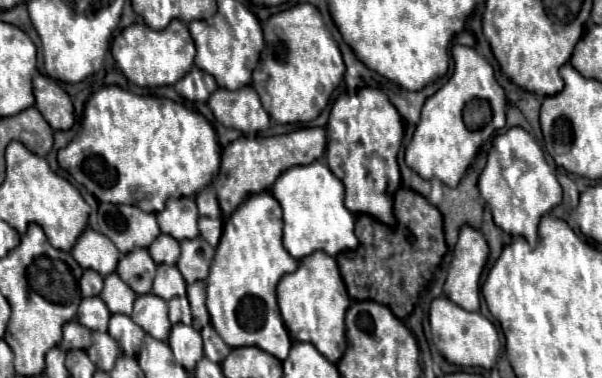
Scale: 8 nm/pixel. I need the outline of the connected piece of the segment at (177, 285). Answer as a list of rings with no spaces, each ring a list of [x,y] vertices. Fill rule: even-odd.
[[[159,264],[157,266],[159,272],[155,276],[155,284],[153,284],[153,294],[157,294],[163,300],[171,300],[175,296],[185,296],[187,284],[181,276],[181,272],[177,270],[177,266],[165,266]]]

